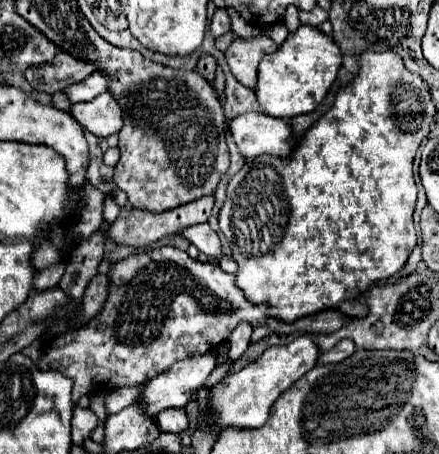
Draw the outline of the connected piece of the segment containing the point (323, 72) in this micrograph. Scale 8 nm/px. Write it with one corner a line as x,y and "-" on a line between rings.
301,25
273,55
265,55
259,63
259,79
255,87
261,113
291,119
311,113
327,95
341,67
341,51
337,43
311,25

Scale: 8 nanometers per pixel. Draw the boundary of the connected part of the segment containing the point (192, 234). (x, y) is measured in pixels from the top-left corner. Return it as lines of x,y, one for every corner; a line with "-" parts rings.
199,223
193,227
187,227
181,231
185,239
189,239
201,253
205,253
211,259
221,259
223,257
223,245
217,237
217,233
209,227
209,223

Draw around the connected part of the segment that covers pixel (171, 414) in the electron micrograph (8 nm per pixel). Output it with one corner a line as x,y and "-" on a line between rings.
167,409
157,415
157,423
161,431
169,433
185,433
191,427
191,419
185,409

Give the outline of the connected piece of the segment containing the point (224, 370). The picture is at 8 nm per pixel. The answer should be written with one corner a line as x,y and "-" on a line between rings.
225,362
221,365
218,365
213,373
207,378
207,381
205,381
205,387
204,388
210,388
214,386
216,383
218,383
230,370
232,364
229,362

